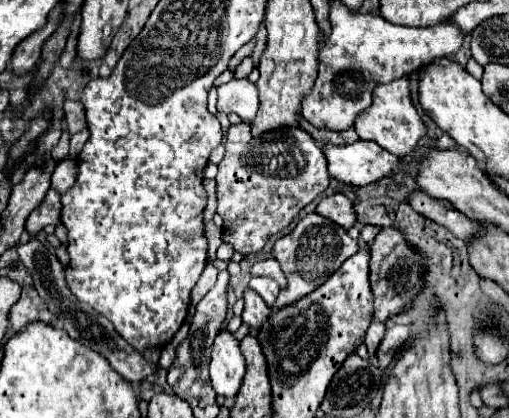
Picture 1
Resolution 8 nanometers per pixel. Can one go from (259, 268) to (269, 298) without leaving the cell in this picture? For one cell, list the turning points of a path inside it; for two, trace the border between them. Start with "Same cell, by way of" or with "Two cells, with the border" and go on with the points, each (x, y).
Two cells, with the border (253, 277), (267, 276), (268, 278), (273, 278), (280, 285), (281, 289)

